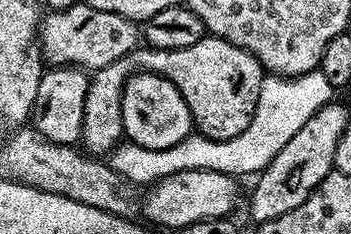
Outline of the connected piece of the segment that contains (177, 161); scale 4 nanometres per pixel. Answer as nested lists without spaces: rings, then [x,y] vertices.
[[[319,69],[297,77],[268,75],[258,91],[258,107],[254,107],[250,127],[246,127],[242,135],[234,135],[232,139],[225,141],[212,141],[203,135],[189,135],[174,143],[174,147],[165,149],[147,149],[141,145],[124,143],[111,154],[110,164],[125,182],[133,181],[144,187],[183,169],[213,169],[233,175],[256,175],[267,167],[270,159],[278,155],[278,151],[282,151],[282,147],[286,147],[286,143],[290,143],[290,139],[294,139],[294,134],[302,127],[302,123],[306,123],[310,115],[317,113],[333,97],[334,91],[326,75],[322,75]]]

